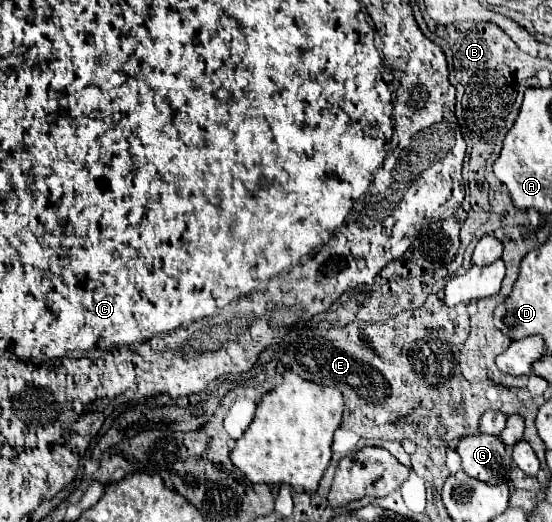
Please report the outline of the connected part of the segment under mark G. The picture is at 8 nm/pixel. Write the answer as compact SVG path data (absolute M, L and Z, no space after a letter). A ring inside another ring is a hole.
M494 435L462 437L456 451L462 457L464 471L484 483L502 483L508 479L511 458L505 445Z

